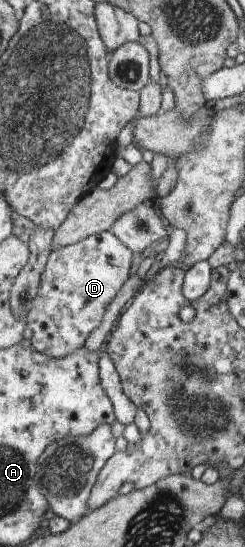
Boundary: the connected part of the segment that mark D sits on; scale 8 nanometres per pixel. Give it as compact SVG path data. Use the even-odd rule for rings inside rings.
M111 231L54 250L42 271L39 292L28 316L27 326L32 331L31 348L54 359L64 359L81 350L87 338L101 326L109 304L117 298L121 288L129 280L133 251Z

